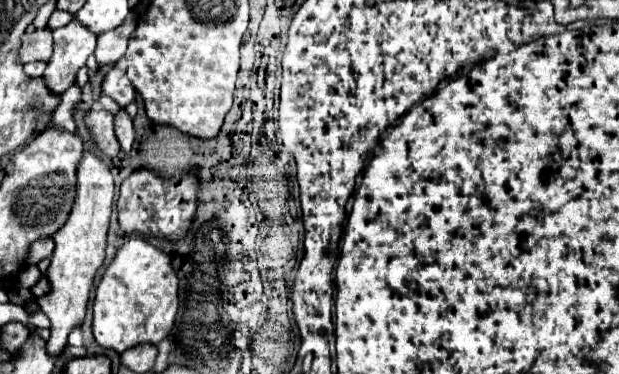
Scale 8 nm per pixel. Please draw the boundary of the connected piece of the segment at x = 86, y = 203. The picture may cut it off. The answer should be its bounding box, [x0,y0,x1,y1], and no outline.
[36,152,113,358]

